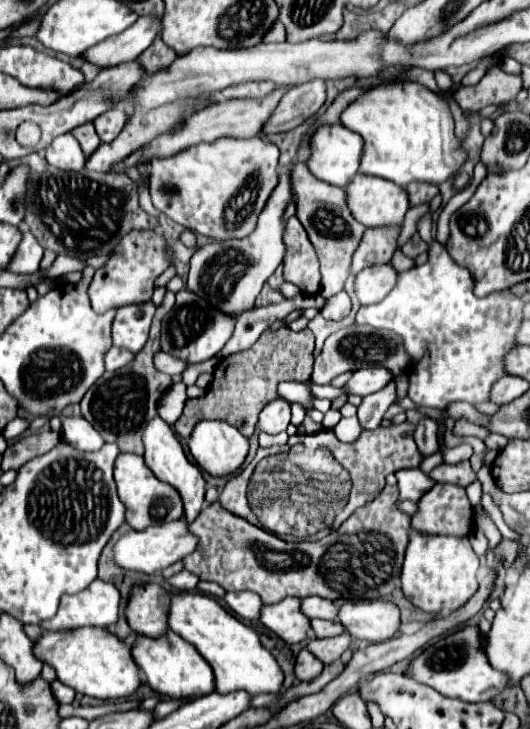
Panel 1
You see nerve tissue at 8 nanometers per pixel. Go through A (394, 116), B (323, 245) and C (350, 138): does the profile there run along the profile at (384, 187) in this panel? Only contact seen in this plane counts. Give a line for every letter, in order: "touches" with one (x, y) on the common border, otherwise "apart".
A: touches (383, 178)
B: touches (350, 210)
C: touches (350, 180)

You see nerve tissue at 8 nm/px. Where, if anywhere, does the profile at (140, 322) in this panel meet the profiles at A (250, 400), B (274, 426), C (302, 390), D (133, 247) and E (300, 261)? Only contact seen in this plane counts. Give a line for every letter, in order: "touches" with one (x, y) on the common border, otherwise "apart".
A: apart
B: apart
C: apart
D: touches (133, 304)
E: apart

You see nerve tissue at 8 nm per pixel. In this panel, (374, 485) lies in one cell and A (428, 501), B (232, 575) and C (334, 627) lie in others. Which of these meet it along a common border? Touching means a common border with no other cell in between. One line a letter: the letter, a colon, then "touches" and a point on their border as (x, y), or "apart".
A: apart
B: touches (360, 507)
C: apart

